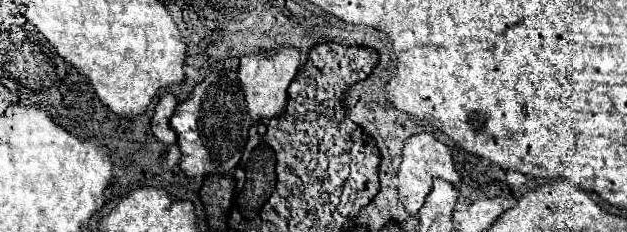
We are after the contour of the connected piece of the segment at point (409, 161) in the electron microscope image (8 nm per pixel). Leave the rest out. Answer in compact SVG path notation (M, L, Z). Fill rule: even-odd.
M414 133L412 137L406 139L406 145L402 149L402 163L396 171L396 175L398 175L398 197L400 197L402 205L406 207L406 211L412 215L422 207L426 195L432 189L434 177L440 177L440 179L446 179L454 185L460 185L460 177L456 175L456 169L454 169L452 149L448 145L444 145L442 141L438 141L432 133Z

